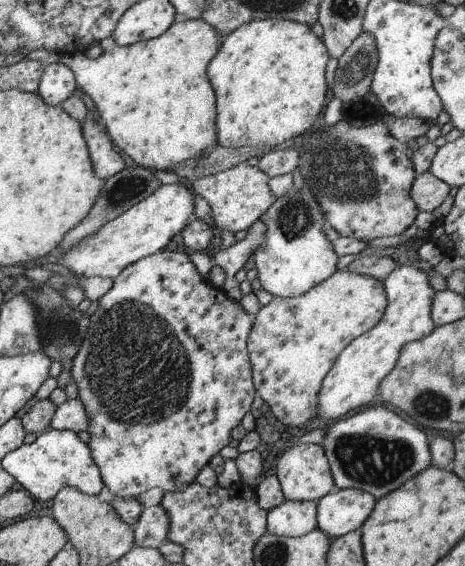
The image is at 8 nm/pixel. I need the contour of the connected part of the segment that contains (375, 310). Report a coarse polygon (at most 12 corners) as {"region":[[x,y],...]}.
{"region":[[351,268],[272,297],[246,339],[279,423],[317,418],[326,373],[381,319],[382,283]]}

